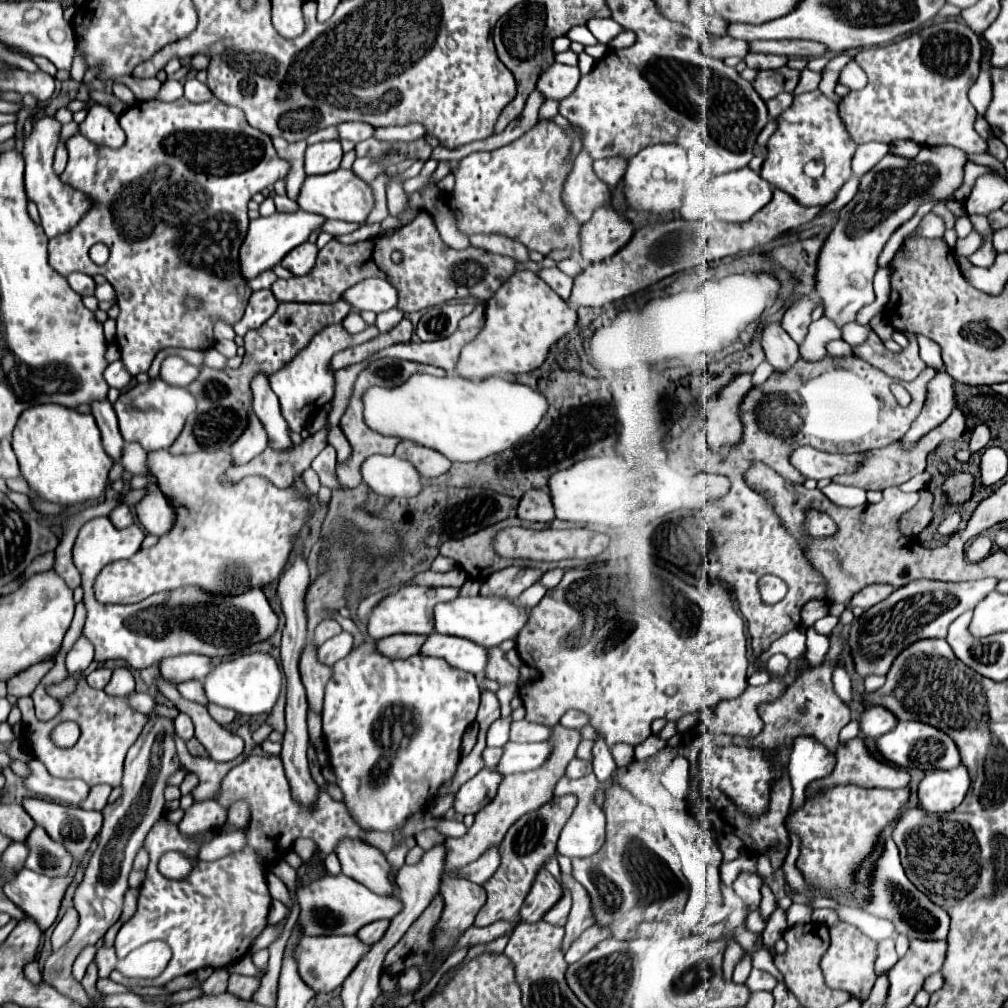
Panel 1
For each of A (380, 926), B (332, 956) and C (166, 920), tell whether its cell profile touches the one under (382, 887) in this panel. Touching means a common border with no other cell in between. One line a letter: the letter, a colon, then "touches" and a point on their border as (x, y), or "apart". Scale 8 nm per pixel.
A: apart
B: apart
C: touches (360, 839)

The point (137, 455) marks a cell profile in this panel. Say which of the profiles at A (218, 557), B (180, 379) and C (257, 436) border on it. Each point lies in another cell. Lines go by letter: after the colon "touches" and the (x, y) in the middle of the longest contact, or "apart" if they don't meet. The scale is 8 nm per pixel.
A: touches (145, 463)
B: apart
C: apart

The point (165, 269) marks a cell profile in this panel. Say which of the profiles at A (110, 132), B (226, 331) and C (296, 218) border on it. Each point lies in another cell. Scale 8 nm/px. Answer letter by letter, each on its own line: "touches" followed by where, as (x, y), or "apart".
A: touches (106, 146)
B: touches (213, 327)
C: touches (239, 253)

